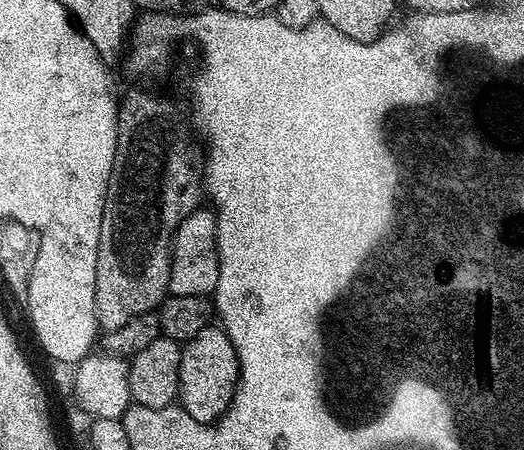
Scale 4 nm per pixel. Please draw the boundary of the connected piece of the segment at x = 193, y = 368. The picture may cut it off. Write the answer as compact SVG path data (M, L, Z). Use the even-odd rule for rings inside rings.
M207 326L183 345L178 370L178 404L186 410L186 414L190 414L190 418L203 424L219 420L228 409L239 380L240 363L236 357L236 348L223 328Z

